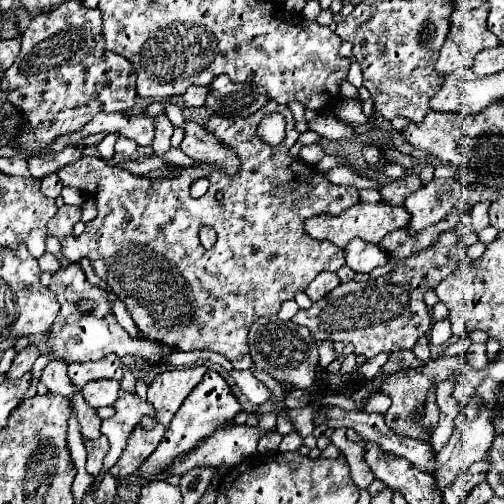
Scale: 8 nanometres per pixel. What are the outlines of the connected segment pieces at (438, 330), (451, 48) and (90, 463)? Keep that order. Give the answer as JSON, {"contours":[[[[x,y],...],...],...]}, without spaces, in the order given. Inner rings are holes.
{"contours":[[[[434,320],[434,322],[432,322],[432,328],[430,328],[430,332],[428,332],[428,336],[430,336],[430,342],[432,342],[434,346],[440,346],[440,344],[448,342],[450,336],[452,336],[450,320]]],[[[488,4],[474,10],[454,10],[450,16],[448,38],[440,50],[436,70],[444,76],[452,74],[462,66],[472,66],[474,56],[484,50],[498,46],[498,38],[486,26]]],[[[100,436],[96,442],[86,442],[84,446],[87,450],[86,470],[89,474],[98,476],[102,470],[102,458],[106,456],[106,438]]]]}

